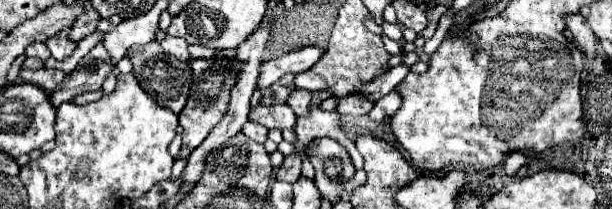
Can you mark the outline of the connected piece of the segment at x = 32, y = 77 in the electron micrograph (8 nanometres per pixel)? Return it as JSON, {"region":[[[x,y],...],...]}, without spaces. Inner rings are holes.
{"region":[[[43,67],[43,69],[39,69],[39,71],[21,69],[19,77],[21,77],[21,81],[33,83],[33,85],[45,89],[45,91],[53,91],[55,85],[61,83],[61,81],[67,77],[67,73],[63,73],[63,71],[59,71],[59,69],[47,69],[47,67]]]}

